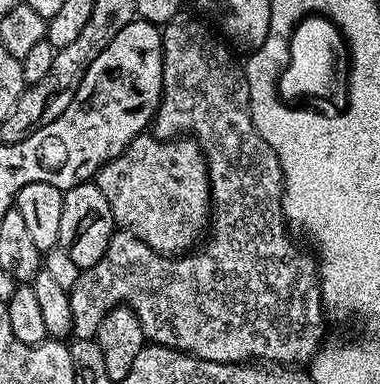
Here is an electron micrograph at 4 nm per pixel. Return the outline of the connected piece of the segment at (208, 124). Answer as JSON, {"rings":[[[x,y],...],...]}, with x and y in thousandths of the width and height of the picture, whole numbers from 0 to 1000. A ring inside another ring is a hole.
{"rings":[[[484,42],[424,73],[429,234],[397,344],[418,365],[463,365],[489,349],[513,349],[550,435],[555,581],[537,617],[539,638],[534,625],[529,667],[479,661],[447,672],[397,651],[397,641],[366,630],[366,620],[339,604],[300,602],[282,661],[271,661],[250,693],[221,701],[208,734],[182,753],[189,872],[205,885],[247,883],[276,820],[295,802],[326,797],[347,802],[366,828],[392,896],[463,906],[468,917],[495,917],[545,943],[811,951],[850,904],[845,883],[855,875],[861,836],[855,794],[845,789],[837,669],[821,654],[782,646],[779,630],[761,617],[766,594],[739,534],[750,503],[745,443],[734,411],[724,411],[724,391],[692,370],[682,339],[671,339],[661,318],[642,174],[613,159],[600,135],[605,128],[513,44]]]}

